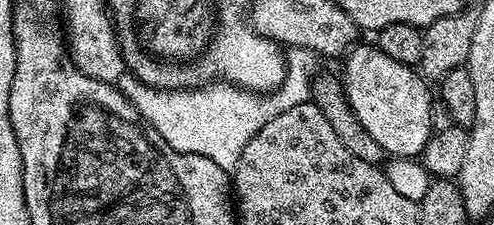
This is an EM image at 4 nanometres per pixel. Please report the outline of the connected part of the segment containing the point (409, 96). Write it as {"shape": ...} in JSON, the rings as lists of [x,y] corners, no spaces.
{"shape":[[[358,44],[345,55],[346,67],[340,70],[342,87],[346,90],[348,104],[352,104],[352,112],[356,112],[356,120],[364,124],[364,129],[376,144],[387,155],[395,158],[417,159],[428,144],[432,129],[429,122],[429,106],[432,101],[432,90],[429,90],[427,79],[415,67],[400,64],[400,60],[392,60],[392,56],[384,56],[377,45],[362,46]]]}

